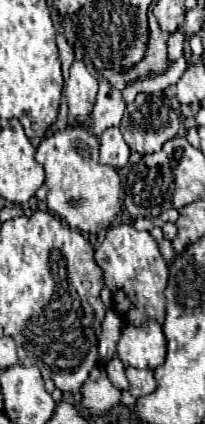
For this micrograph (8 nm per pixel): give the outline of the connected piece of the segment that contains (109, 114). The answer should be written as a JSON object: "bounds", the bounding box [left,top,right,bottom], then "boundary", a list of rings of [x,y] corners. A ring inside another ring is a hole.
{"bounds":[88,80,124,138],"boundary":[[[106,80],[100,82],[100,90],[96,96],[96,104],[94,104],[94,112],[92,112],[92,120],[88,124],[88,132],[98,138],[106,128],[118,126],[120,118],[124,114],[124,100],[122,94],[112,88]]]}

